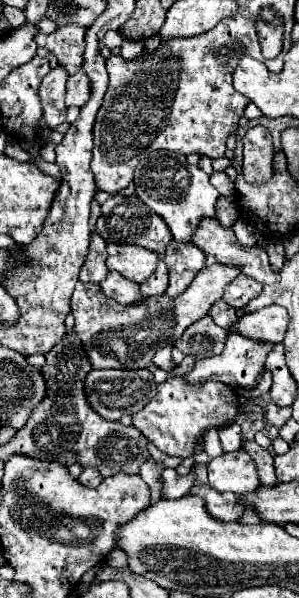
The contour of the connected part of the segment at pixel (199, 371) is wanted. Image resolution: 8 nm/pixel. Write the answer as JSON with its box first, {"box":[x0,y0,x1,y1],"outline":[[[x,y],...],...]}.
{"box":[185,334,271,388],"outline":[[[231,334],[227,338],[227,344],[225,344],[225,350],[223,354],[215,356],[215,358],[207,358],[207,360],[199,360],[193,368],[193,372],[189,372],[185,376],[187,382],[207,382],[207,380],[219,380],[219,382],[225,382],[225,384],[237,384],[241,388],[247,388],[247,386],[253,386],[257,382],[257,378],[261,376],[263,372],[263,362],[265,362],[265,356],[267,352],[271,350],[271,344],[269,342],[257,342],[257,340],[251,340],[251,338],[245,338],[241,334]]]}

